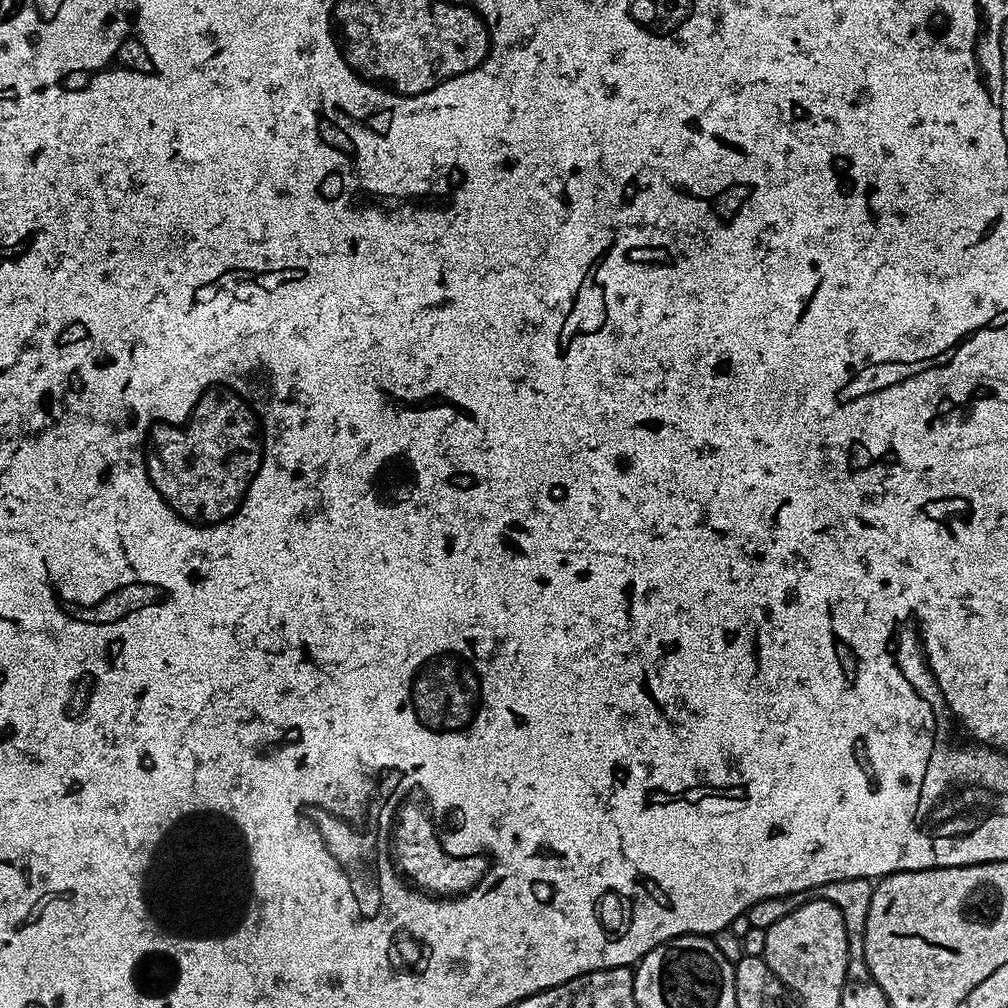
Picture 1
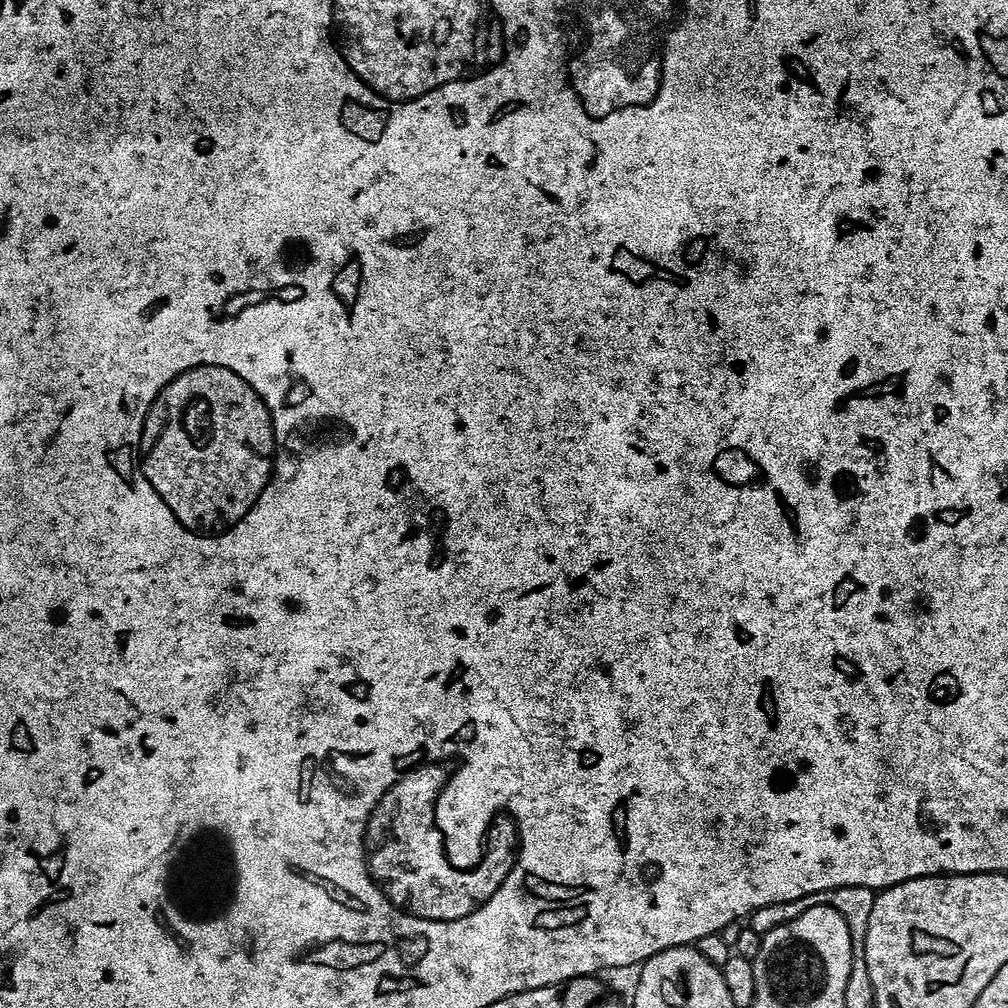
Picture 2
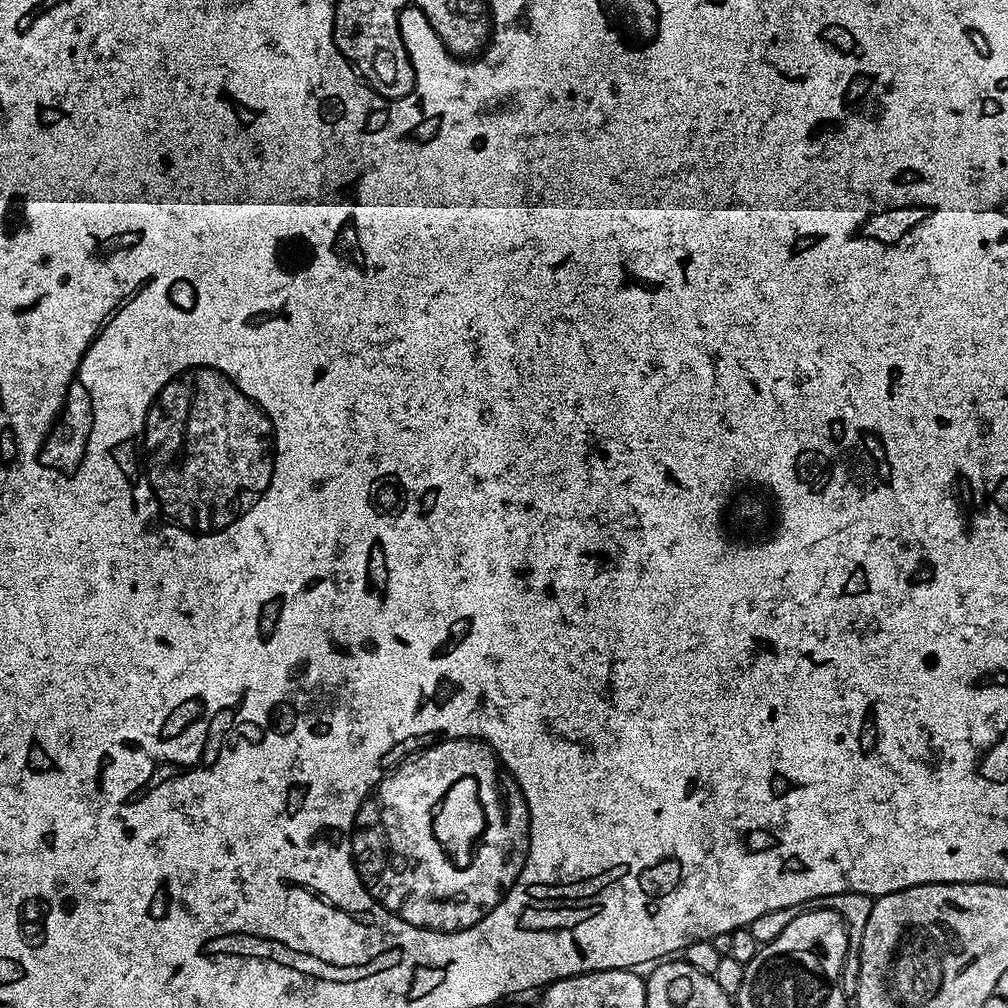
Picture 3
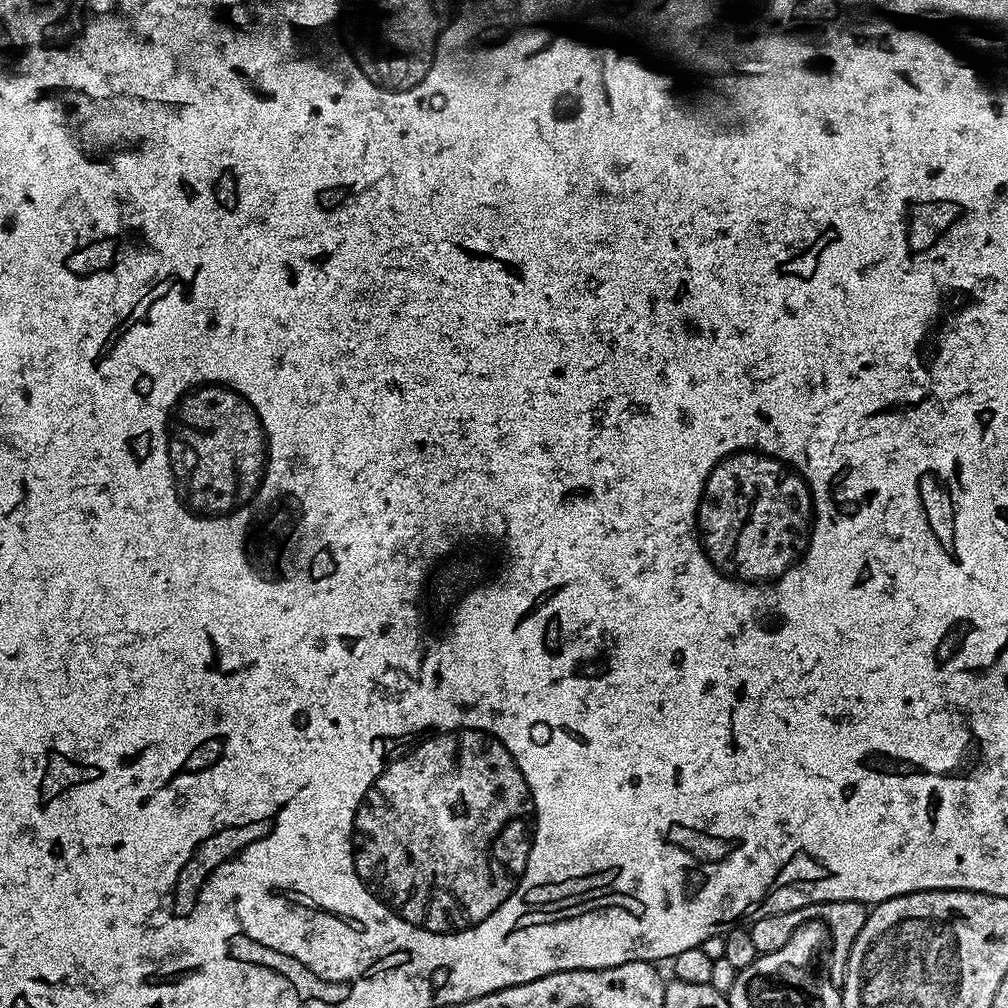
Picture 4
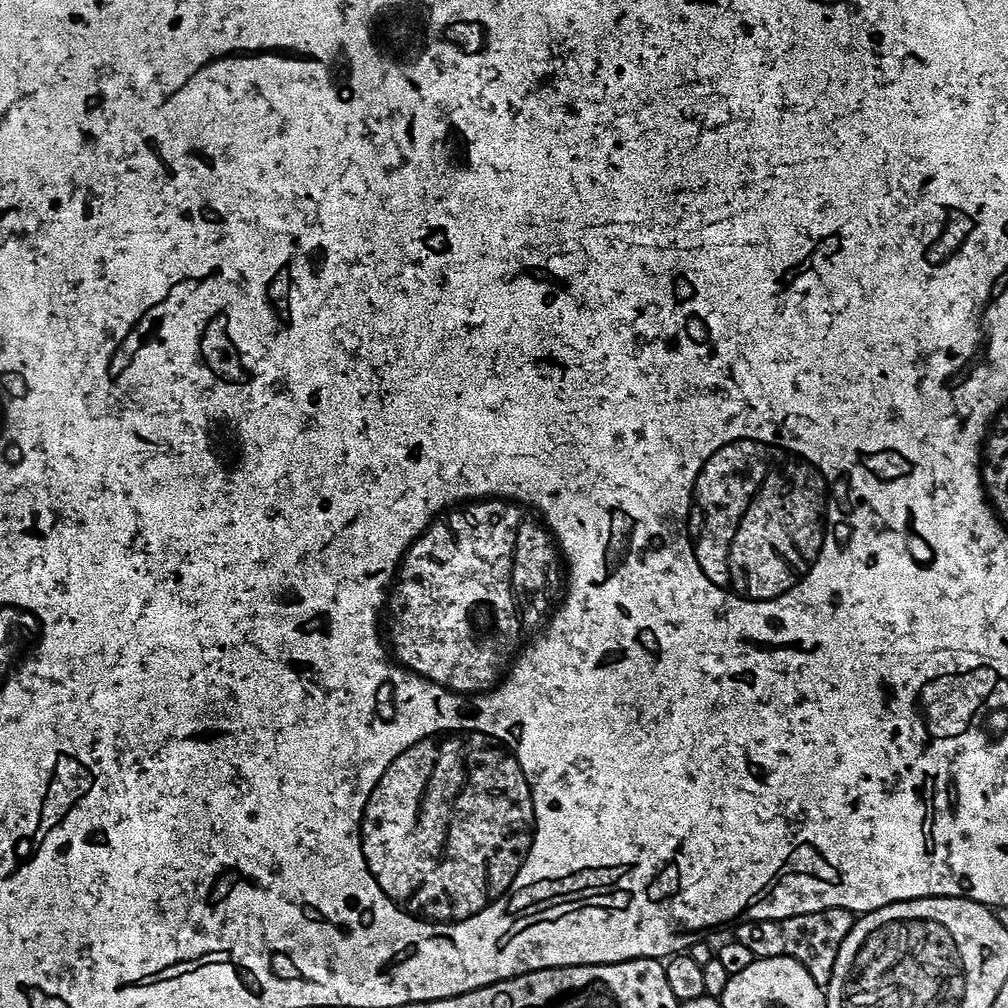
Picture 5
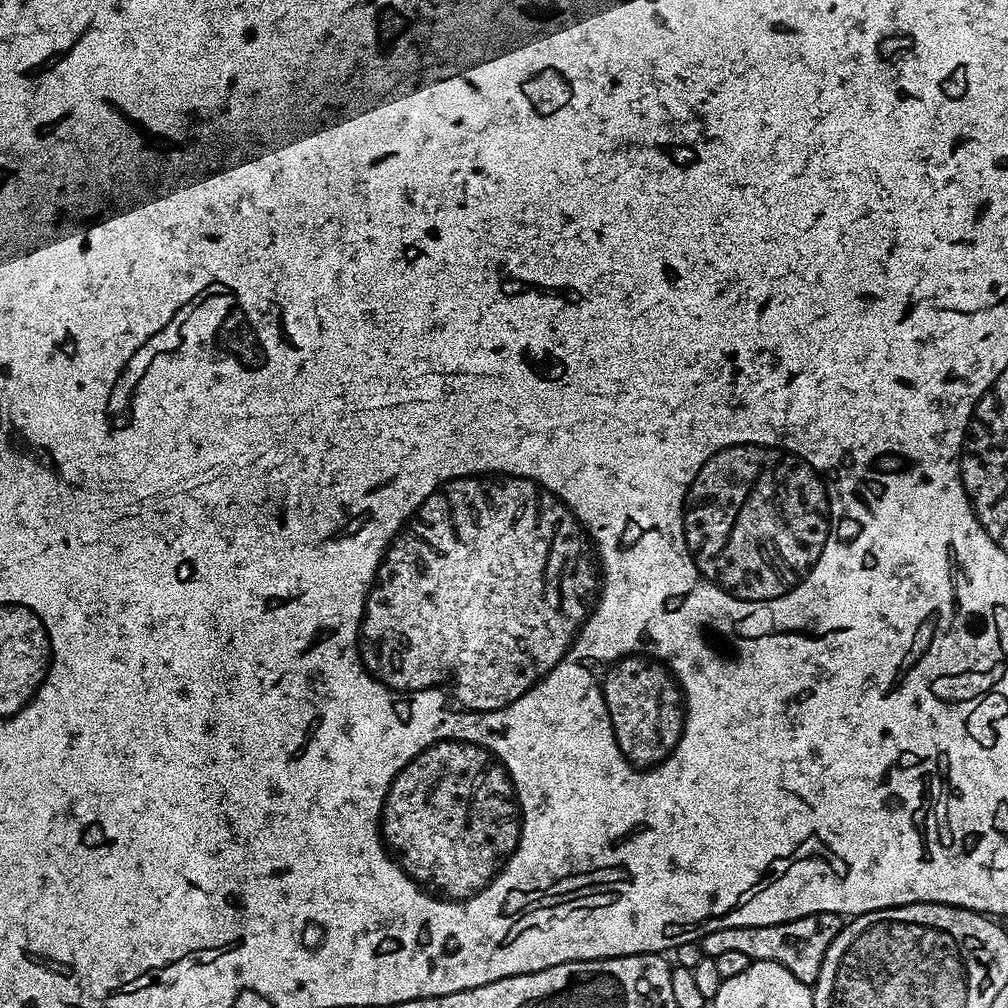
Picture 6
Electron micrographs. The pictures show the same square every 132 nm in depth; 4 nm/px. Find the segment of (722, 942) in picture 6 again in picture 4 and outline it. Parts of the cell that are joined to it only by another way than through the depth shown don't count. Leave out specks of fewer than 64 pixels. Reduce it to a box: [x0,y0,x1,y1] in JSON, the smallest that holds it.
[748,900,869,986]

